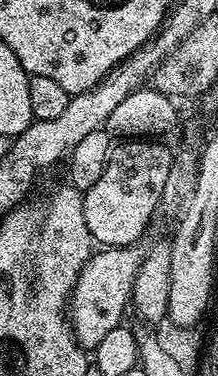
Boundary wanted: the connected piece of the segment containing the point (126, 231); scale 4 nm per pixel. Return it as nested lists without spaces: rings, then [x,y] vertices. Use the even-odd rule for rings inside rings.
[[[125,139],[114,144],[109,151],[107,167],[103,167],[103,175],[99,175],[95,187],[84,190],[83,216],[87,219],[87,231],[98,246],[137,245],[145,228],[152,223],[157,209],[162,208],[163,187],[167,187],[167,175],[173,166],[175,153],[172,148],[169,150],[161,143],[157,139]]]

